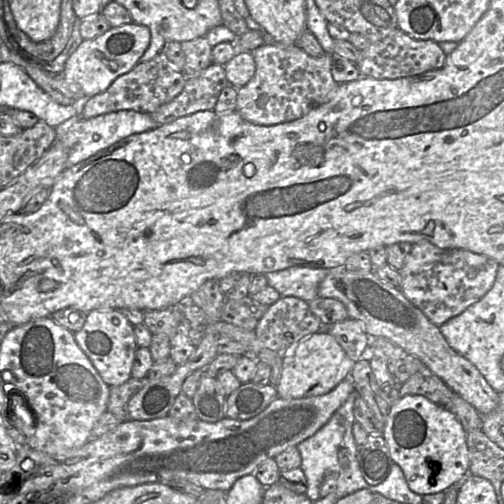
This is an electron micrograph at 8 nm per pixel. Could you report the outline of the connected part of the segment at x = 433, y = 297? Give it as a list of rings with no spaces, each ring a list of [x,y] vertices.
[[[419,241],[412,244],[411,252],[399,270],[400,290],[433,324],[441,326],[492,288],[498,266],[498,262],[484,254],[442,249],[429,241]]]

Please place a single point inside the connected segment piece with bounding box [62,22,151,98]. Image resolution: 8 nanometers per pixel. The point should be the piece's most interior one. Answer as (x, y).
(96, 63)

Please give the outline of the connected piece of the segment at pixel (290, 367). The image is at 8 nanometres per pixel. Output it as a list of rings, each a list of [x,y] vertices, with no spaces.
[[[317,332],[300,340],[282,359],[278,397],[298,399],[327,394],[350,377],[353,362],[337,340],[328,332]]]

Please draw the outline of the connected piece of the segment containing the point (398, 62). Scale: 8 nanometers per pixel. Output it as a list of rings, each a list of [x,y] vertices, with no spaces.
[[[399,28],[390,33],[383,40],[370,43],[361,50],[360,59],[356,63],[362,77],[371,79],[398,79],[423,74],[439,69],[444,65],[445,53],[438,43],[433,40],[413,39]]]

